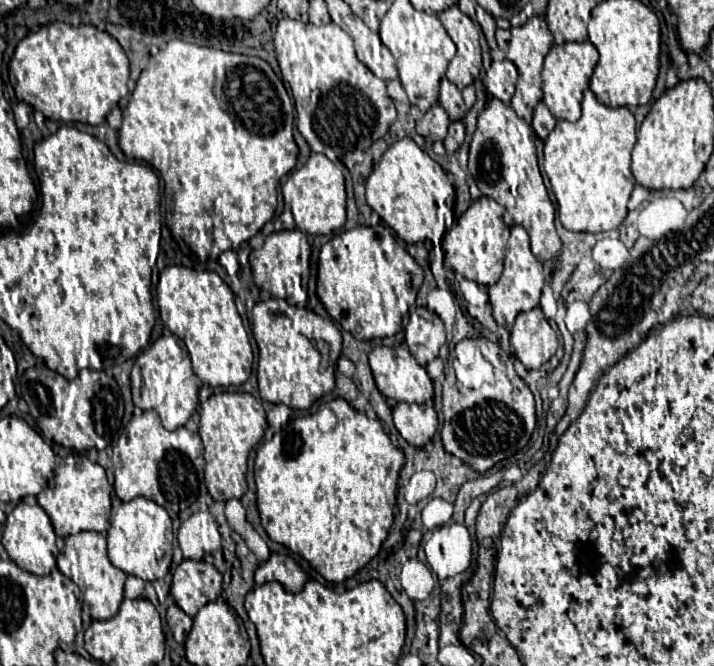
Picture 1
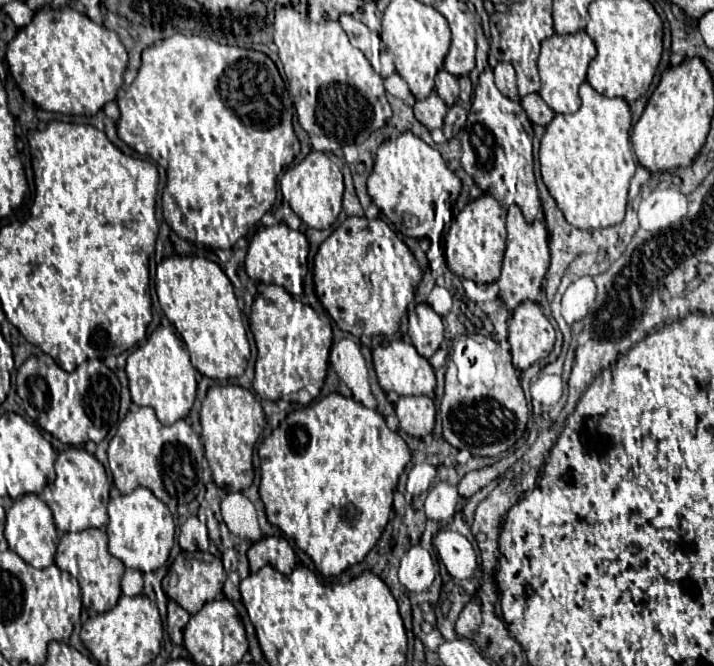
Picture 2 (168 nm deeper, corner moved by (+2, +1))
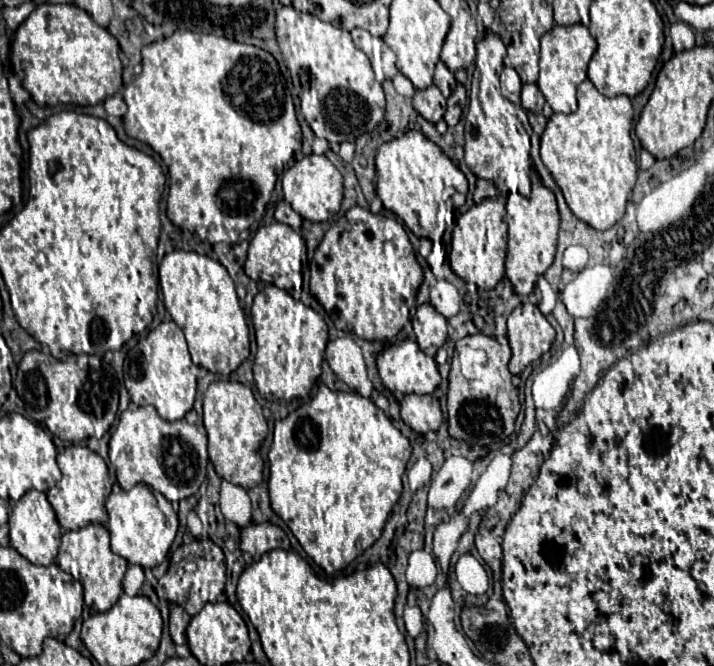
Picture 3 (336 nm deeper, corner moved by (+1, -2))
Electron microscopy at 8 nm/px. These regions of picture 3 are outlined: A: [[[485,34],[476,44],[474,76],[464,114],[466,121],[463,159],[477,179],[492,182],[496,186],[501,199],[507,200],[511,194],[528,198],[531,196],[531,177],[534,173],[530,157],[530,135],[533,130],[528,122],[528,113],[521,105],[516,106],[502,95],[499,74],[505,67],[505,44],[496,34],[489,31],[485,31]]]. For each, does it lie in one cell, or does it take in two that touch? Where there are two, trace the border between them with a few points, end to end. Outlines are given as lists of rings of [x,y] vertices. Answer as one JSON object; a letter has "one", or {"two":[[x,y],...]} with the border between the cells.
{"A":"one"}

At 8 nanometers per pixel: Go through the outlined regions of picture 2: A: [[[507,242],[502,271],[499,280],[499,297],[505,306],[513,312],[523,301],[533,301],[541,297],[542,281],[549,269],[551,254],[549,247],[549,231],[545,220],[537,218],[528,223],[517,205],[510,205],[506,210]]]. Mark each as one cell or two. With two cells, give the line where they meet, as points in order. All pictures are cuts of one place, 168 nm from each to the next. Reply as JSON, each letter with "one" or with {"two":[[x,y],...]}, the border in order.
{"A":"one"}

